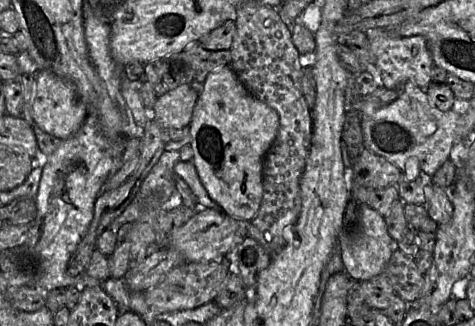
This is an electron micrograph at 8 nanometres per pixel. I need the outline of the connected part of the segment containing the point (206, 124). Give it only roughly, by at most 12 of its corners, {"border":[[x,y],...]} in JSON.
{"border":[[230,66],[208,74],[193,163],[227,215],[251,221],[278,113]]}

